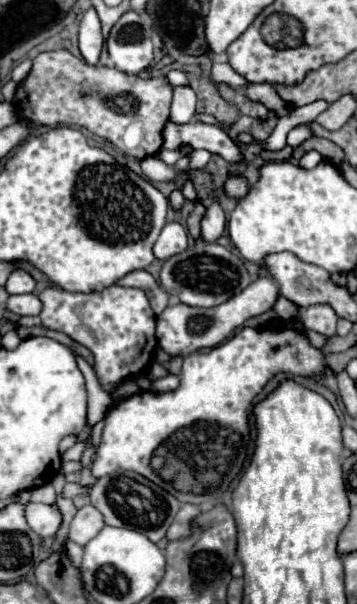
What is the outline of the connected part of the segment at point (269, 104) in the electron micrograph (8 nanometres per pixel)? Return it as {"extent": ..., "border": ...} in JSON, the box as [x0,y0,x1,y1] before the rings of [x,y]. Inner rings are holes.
{"extent":[245,83,291,117],"border":[[[249,83],[247,89],[245,89],[245,95],[249,95],[251,101],[263,103],[269,111],[277,113],[279,117],[287,115],[291,111],[289,105],[277,95],[277,91],[275,91],[275,87],[271,83]]]}

